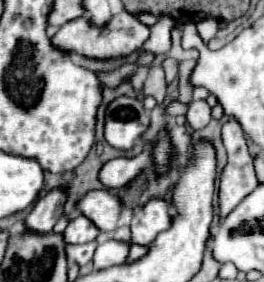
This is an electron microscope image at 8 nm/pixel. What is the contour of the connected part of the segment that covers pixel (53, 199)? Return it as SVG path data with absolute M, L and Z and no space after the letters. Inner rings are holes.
M50 189L46 195L42 195L30 215L26 217L26 227L38 233L48 233L56 225L56 221L64 213L64 203L68 195L64 189Z

